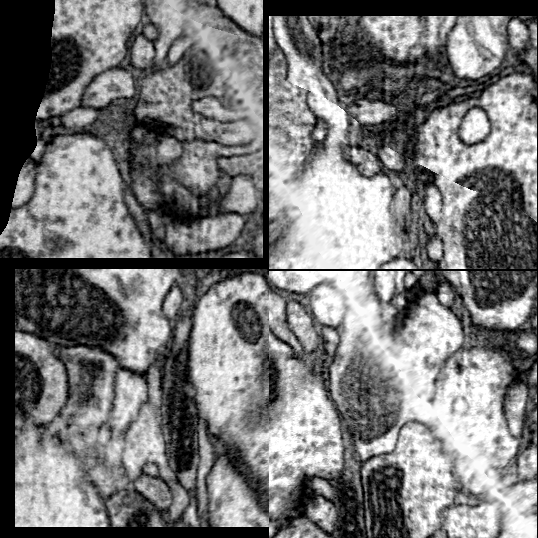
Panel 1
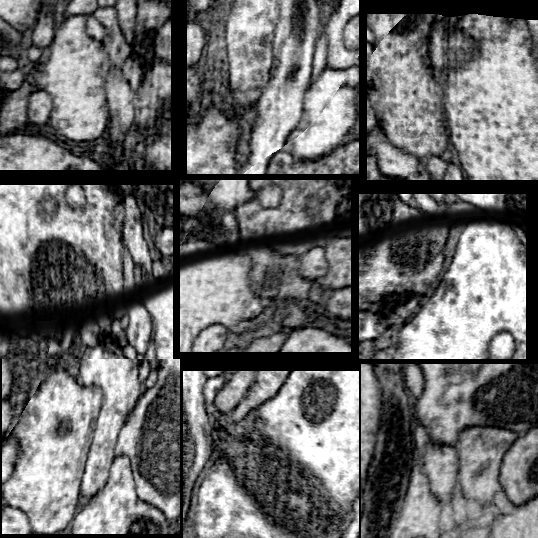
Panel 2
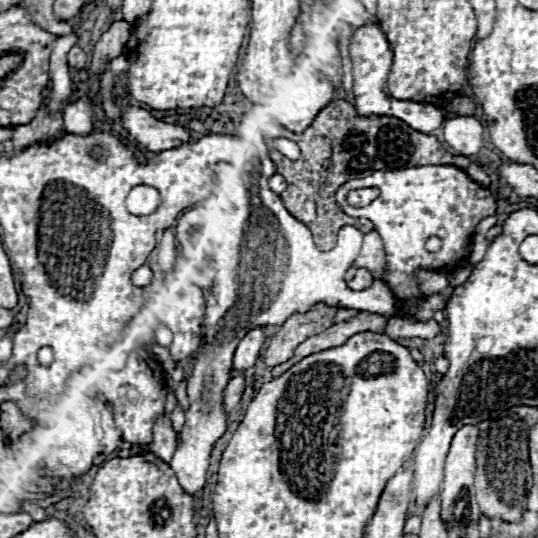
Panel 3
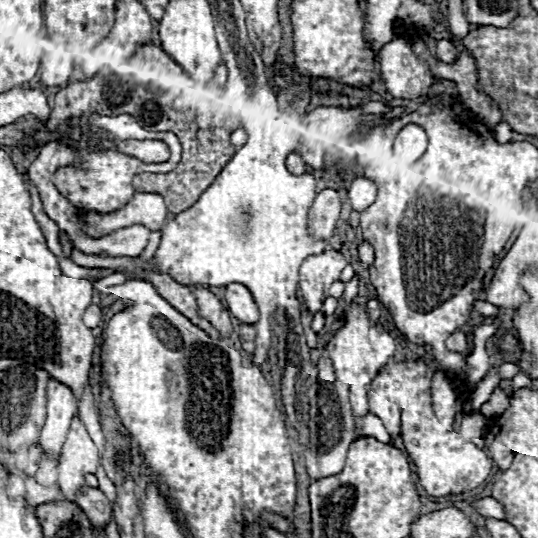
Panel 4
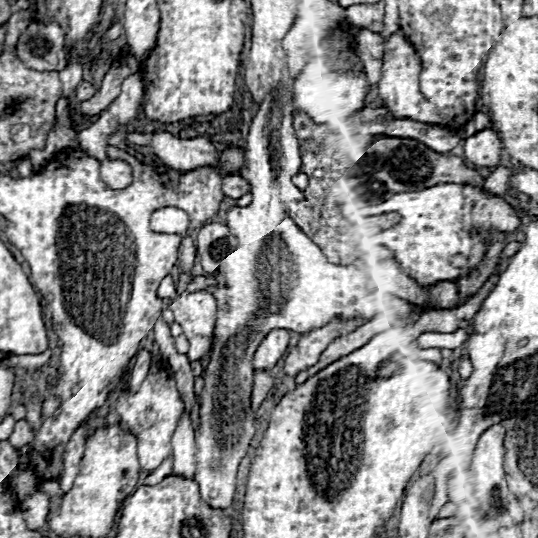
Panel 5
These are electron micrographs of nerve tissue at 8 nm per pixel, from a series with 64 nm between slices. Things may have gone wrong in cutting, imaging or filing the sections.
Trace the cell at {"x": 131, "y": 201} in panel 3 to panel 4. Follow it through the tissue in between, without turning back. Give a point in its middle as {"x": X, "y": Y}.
{"x": 363, "y": 194}

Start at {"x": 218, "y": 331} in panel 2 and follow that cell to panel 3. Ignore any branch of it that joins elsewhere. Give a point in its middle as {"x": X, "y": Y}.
{"x": 245, "y": 356}

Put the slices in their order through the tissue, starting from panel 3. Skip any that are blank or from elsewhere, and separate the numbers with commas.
3, 5, 4, 1, 2

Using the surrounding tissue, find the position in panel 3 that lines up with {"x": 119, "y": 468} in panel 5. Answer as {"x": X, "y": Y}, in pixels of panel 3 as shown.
{"x": 96, "y": 433}

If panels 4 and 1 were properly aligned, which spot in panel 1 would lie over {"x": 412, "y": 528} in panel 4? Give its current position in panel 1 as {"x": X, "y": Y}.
{"x": 451, "y": 519}

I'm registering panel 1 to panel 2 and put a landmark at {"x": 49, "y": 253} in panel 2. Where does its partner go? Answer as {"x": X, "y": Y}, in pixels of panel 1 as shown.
{"x": 498, "y": 182}

